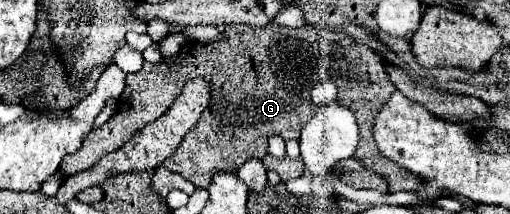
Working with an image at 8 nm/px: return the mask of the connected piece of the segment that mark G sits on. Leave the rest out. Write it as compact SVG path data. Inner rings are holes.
M229 24L223 32L227 34L227 40L187 40L175 56L163 58L159 64L143 64L139 72L129 74L127 88L117 100L117 114L101 128L93 128L81 148L63 158L59 172L71 176L95 166L105 154L121 148L133 132L141 130L141 124L149 124L159 118L151 116L149 108L165 112L165 108L171 108L173 100L179 96L185 82L205 78L213 84L211 102L201 114L197 126L185 134L177 152L165 160L163 166L183 174L197 188L209 188L215 172L237 172L249 158L263 160L267 154L267 140L271 136L281 136L285 142L299 140L301 128L319 108L311 98L313 84L333 82L339 90L337 102L353 110L359 124L355 158L379 174L389 184L391 192L417 190L423 186L423 178L381 156L373 140L371 128L375 116L397 88L387 76L387 66L369 46L353 42L345 32L333 28L323 30L309 24L301 28L285 28L279 24L263 28Z

